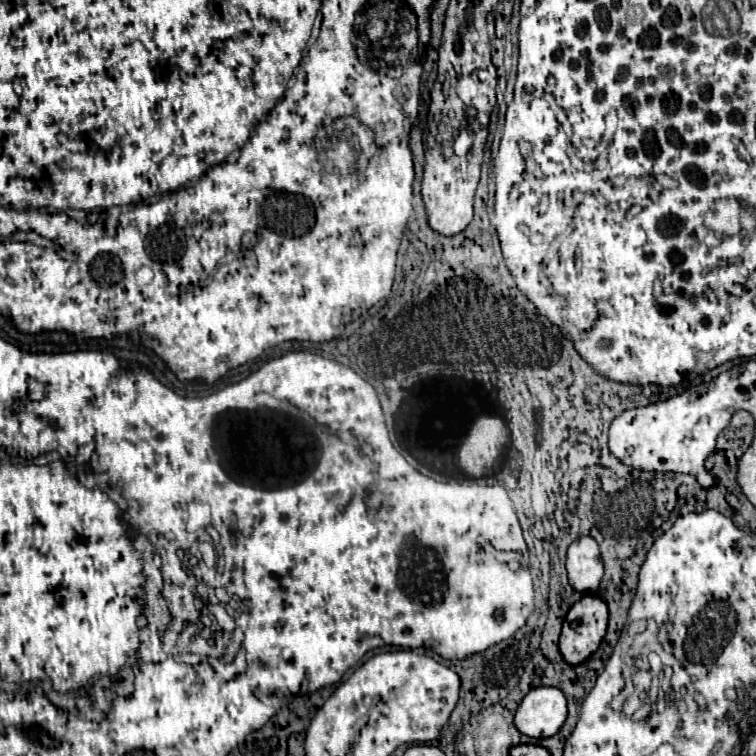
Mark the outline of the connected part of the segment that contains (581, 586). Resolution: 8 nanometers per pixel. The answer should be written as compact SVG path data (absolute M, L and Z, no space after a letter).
M582 536L568 548L568 582L580 594L596 594L602 580L602 560L594 538Z

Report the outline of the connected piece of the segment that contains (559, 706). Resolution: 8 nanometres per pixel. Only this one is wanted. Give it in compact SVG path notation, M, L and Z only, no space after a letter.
M534 688L520 702L514 724L530 738L554 736L566 720L566 698L560 688Z

